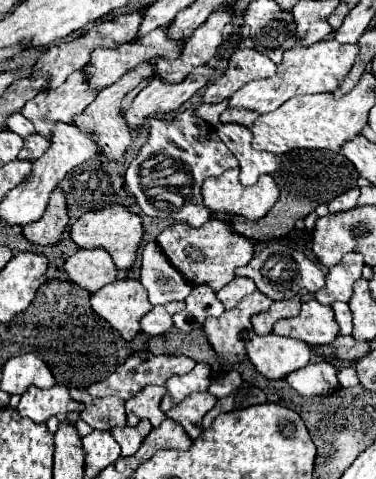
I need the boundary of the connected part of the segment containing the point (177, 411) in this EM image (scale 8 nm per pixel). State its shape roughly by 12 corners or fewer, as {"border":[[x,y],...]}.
{"border":[[194,392],[166,416],[196,440],[202,418],[216,404],[210,392]]}

